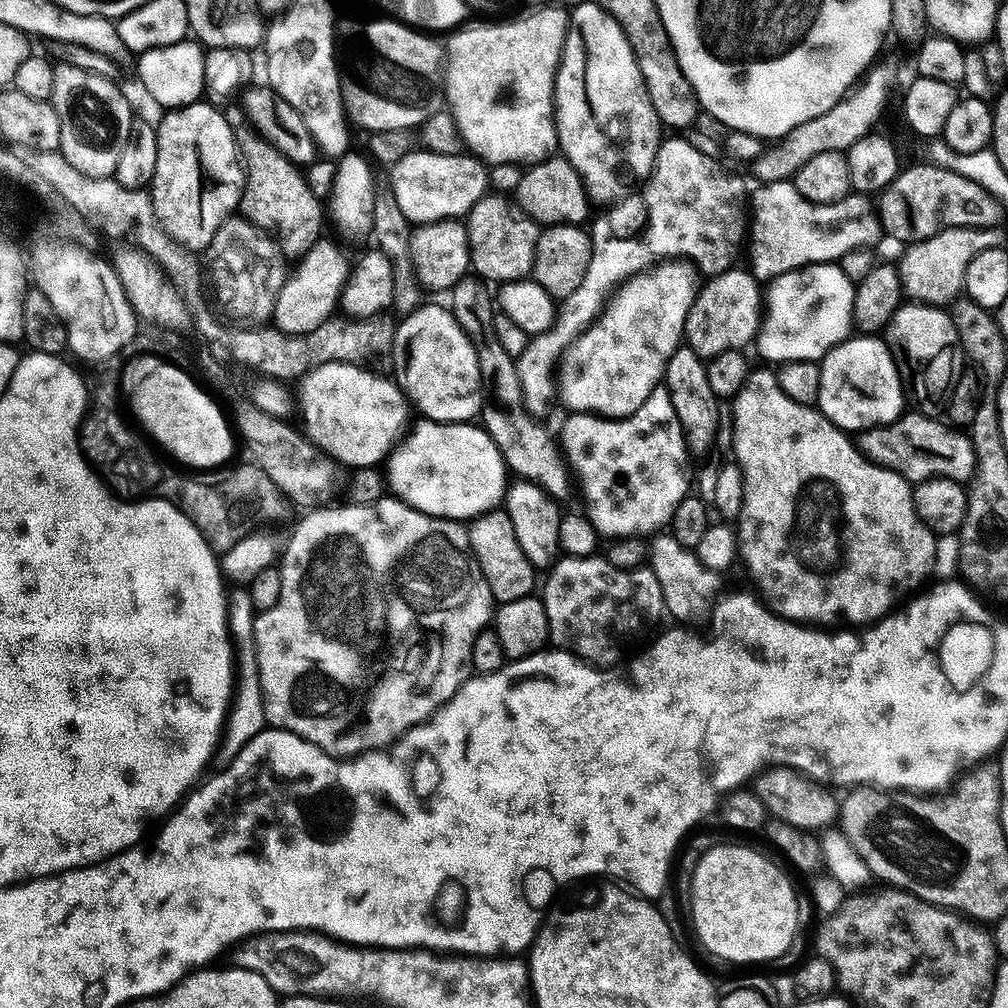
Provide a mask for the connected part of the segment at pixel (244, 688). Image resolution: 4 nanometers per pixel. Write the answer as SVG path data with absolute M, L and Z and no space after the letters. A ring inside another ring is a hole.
M240 588L233 592L236 593L231 593L228 599L228 635L232 637L234 653L234 699L214 757L215 763L220 763L220 766L227 766L246 746L246 742L259 733L256 724L261 724L260 707L264 705L258 678L258 650L254 646L254 622L258 613L254 602L250 602L247 589Z

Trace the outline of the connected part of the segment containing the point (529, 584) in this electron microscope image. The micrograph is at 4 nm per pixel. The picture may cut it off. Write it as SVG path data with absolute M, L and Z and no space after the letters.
M503 510L484 512L467 525L468 537L474 558L486 578L492 591L492 599L497 605L514 602L514 598L526 598L533 595L538 584L538 572L533 568L530 558L522 554L518 538L514 535L514 526L510 514Z

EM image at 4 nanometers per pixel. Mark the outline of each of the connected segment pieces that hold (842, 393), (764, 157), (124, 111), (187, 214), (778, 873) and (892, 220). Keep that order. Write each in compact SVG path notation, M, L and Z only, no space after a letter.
M856 334L847 340L843 340L824 355L819 361L820 385L818 386L818 398L816 404L822 415L834 426L838 426L843 432L859 434L868 428L877 428L883 424L894 422L903 416L906 411L906 393L904 384L896 369L894 358L890 354L888 344L876 334Z
M880 66L873 67L849 91L848 95L840 100L826 114L818 114L818 118L810 118L810 122L802 122L794 130L790 130L787 136L769 143L757 160L752 161L750 171L757 176L760 184L776 183L779 180L791 181L810 158L817 154L826 154L827 152L847 153L858 138L862 138L873 128L880 115L884 112L884 103L888 100L888 88L890 82L894 80L894 74L885 71Z
M56 64L54 90L50 103L58 114L58 126L62 126L59 152L90 180L107 180L115 177L118 154L126 146L130 126L134 119L132 108L115 79L78 70L78 66Z
M197 102L188 104L185 108L174 108L163 113L160 124L155 125L156 137L158 138L158 163L154 165L154 178L150 185L150 195L152 197L152 213L156 215L156 222L160 225L161 230L174 242L181 247L188 249L189 252L197 254L203 253L207 249L208 243L214 238L214 234L218 234L218 226L222 226L222 222L226 222L228 217L233 215L240 207L240 196L244 192L244 169L238 163L238 136L228 125L228 120L215 108L215 103L204 104L205 102Z
M715 844L702 854L692 875L692 928L708 952L736 964L776 960L792 944L800 924L800 904L792 880L756 848Z
M925 162L901 167L900 173L878 196L878 215L883 231L905 245L938 234L943 228L994 228L1006 212L1005 205L978 182L962 178L940 164Z

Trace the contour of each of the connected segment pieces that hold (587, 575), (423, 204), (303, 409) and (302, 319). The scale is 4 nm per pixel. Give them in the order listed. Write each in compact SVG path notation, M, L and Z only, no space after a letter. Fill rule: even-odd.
M600 554L594 556L561 555L559 559L557 559L556 563L551 565L551 567L547 569L546 575L548 575L548 577L546 577L545 580L543 577L542 580L542 588L544 584L544 592L542 591L542 599L544 605L546 606L549 641L551 641L551 643L555 645L557 649L570 652L572 653L572 655L580 657L580 659L583 660L584 663L593 665L601 670L611 669L613 666L616 666L612 664L618 663L620 659L622 659L621 661L623 661L625 659L624 651L626 651L627 648L630 647L631 644L634 643L635 640L643 634L643 632L650 631L651 628L654 627L655 624L663 618L663 616L666 616L666 609L664 606L664 595L662 594L662 586L658 582L658 578L655 576L655 574L652 573L651 567L641 566L633 569L619 568L618 566L614 566L607 560L607 558Z
M413 150L406 154L406 158L391 165L390 172L390 196L398 202L408 221L416 226L467 217L474 202L489 191L488 168L483 160L471 154L447 156Z
M330 362L301 376L298 387L300 389L295 389L294 392L294 404L298 412L300 408L299 427L303 435L308 437L311 444L321 448L333 461L337 460L338 463L345 464L348 470L375 468L381 462L387 461L388 453L396 447L409 427L410 405L404 396L404 391L397 386L395 379L379 372L371 372L369 368Z
M327 238L317 240L314 247L299 259L298 264L300 266L293 274L291 271L285 279L271 319L271 323L279 332L285 332L291 336L310 334L310 330L318 330L322 322L333 319L350 271L350 260L344 257L343 250L334 241Z

